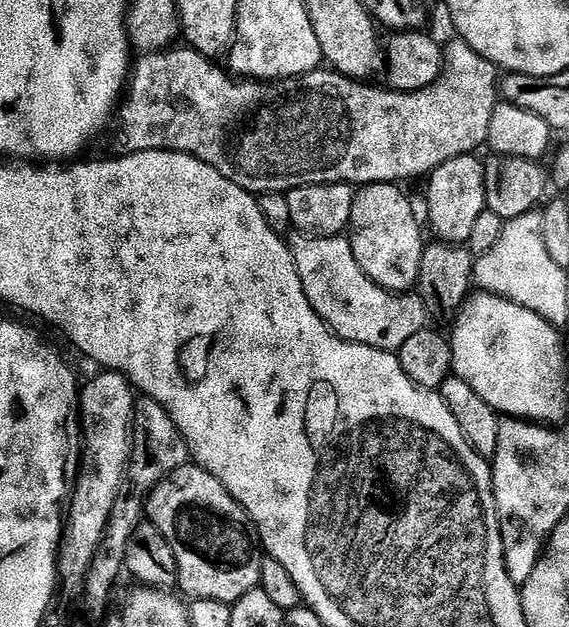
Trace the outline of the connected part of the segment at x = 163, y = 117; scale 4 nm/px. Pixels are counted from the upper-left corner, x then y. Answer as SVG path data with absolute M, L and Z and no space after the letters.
M452 39L449 43L446 42L443 51L443 69L439 72L439 78L429 87L418 89L412 93L397 93L387 87L374 89L373 86L367 85L371 83L364 83L359 79L342 77L341 74L334 71L326 71L327 73L323 73L324 71L306 73L306 75L301 78L287 79L282 83L260 83L255 79L238 83L234 78L228 76L226 72L223 74L222 71L215 66L218 64L216 64L212 58L203 57L190 47L179 48L180 47L175 47L170 51L162 53L148 53L140 56L138 60L134 62L133 78L129 83L129 97L131 93L131 102L129 102L128 105L126 102L121 109L121 117L123 113L124 143L128 145L128 150L130 150L131 153L164 149L165 151L173 151L174 153L193 155L197 159L201 159L201 163L209 163L209 167L221 171L221 175L225 175L225 179L237 183L237 187L241 187L245 191L256 195L265 193L286 194L294 189L309 187L310 185L349 185L352 187L362 187L365 185L382 185L384 183L404 183L403 181L411 181L414 177L420 177L420 179L426 178L434 169L441 167L441 163L449 163L449 159L457 159L458 157L466 157L474 154L476 151L479 151L475 149L484 148L484 146L487 145L490 120L492 119L496 105L499 103L498 66L489 63L489 59L477 55L477 51L473 51L473 47L469 47L469 43L458 39Z

